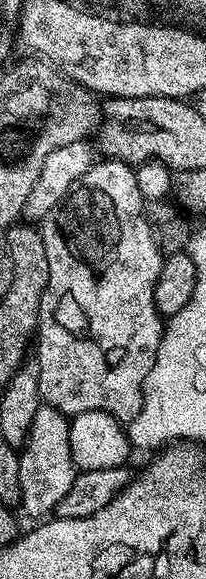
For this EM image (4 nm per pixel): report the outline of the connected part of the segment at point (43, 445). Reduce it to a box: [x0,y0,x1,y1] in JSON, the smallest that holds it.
[19,406,77,518]

